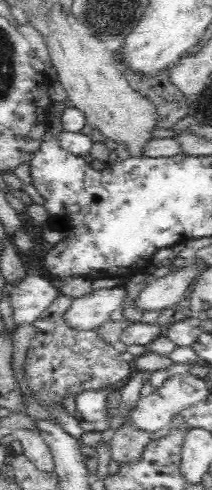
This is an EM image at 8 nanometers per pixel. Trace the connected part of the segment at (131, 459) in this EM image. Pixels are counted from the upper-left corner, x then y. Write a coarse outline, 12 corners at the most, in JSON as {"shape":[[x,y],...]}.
{"shape":[[125,423],[110,442],[120,468],[143,460],[149,435]]}

